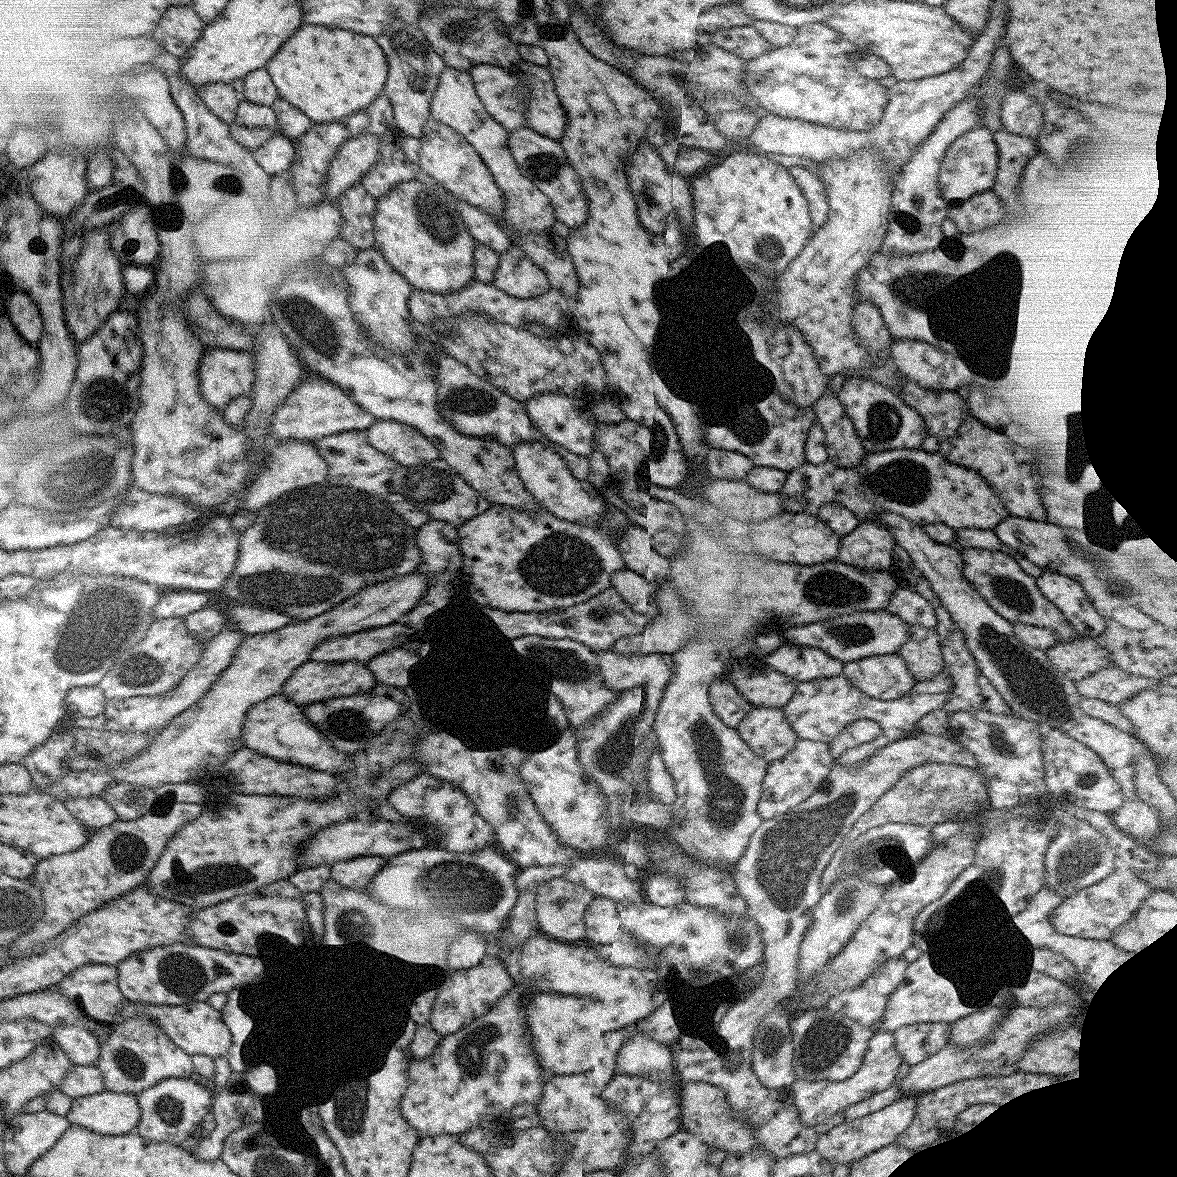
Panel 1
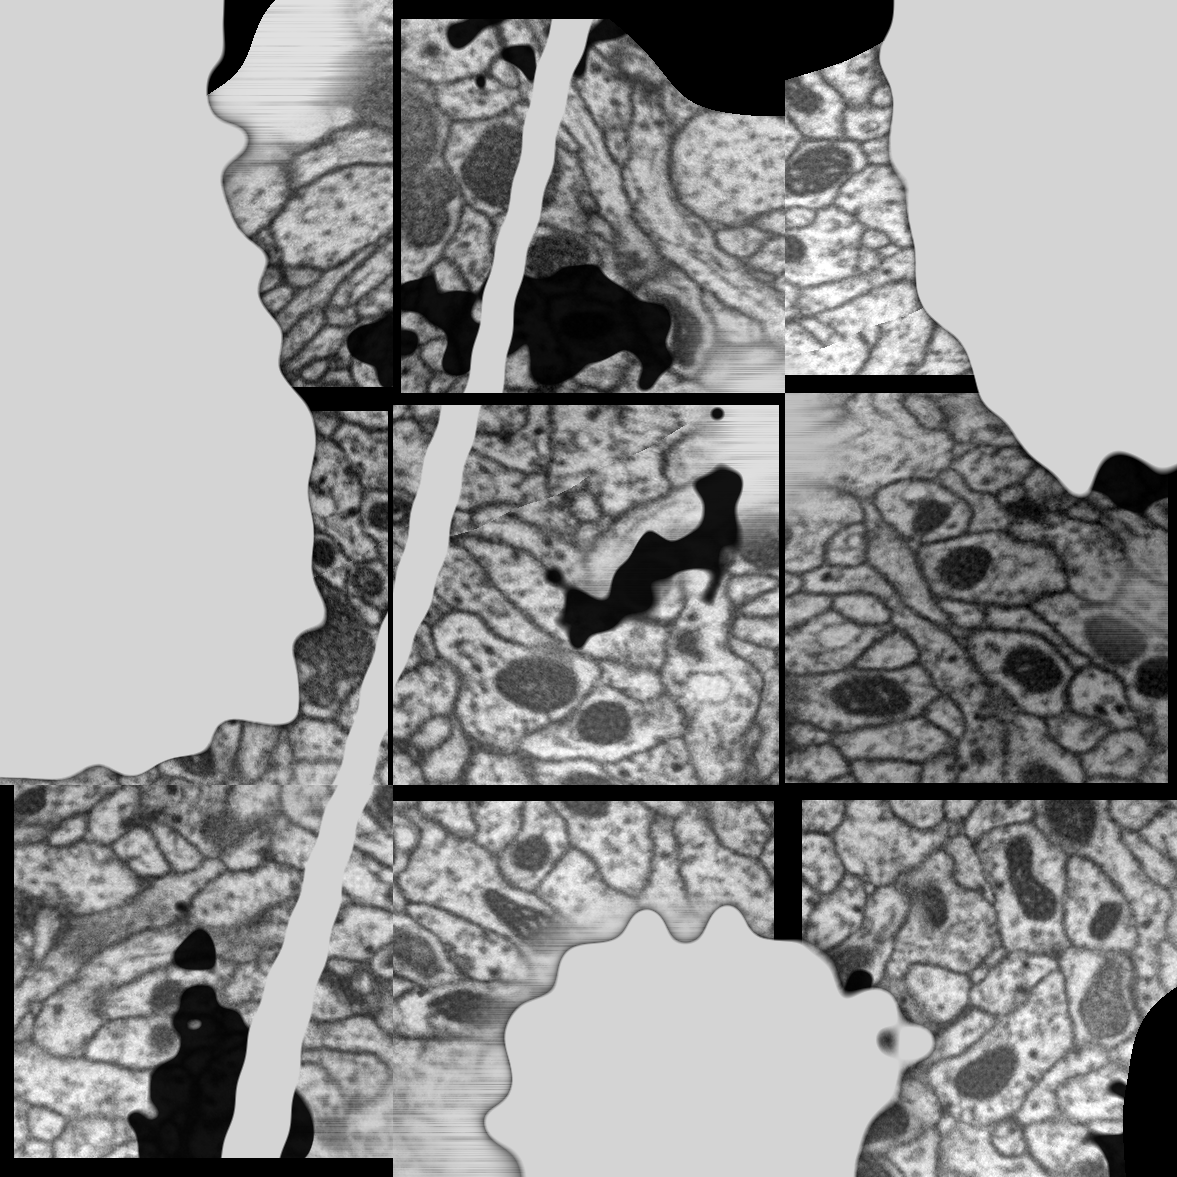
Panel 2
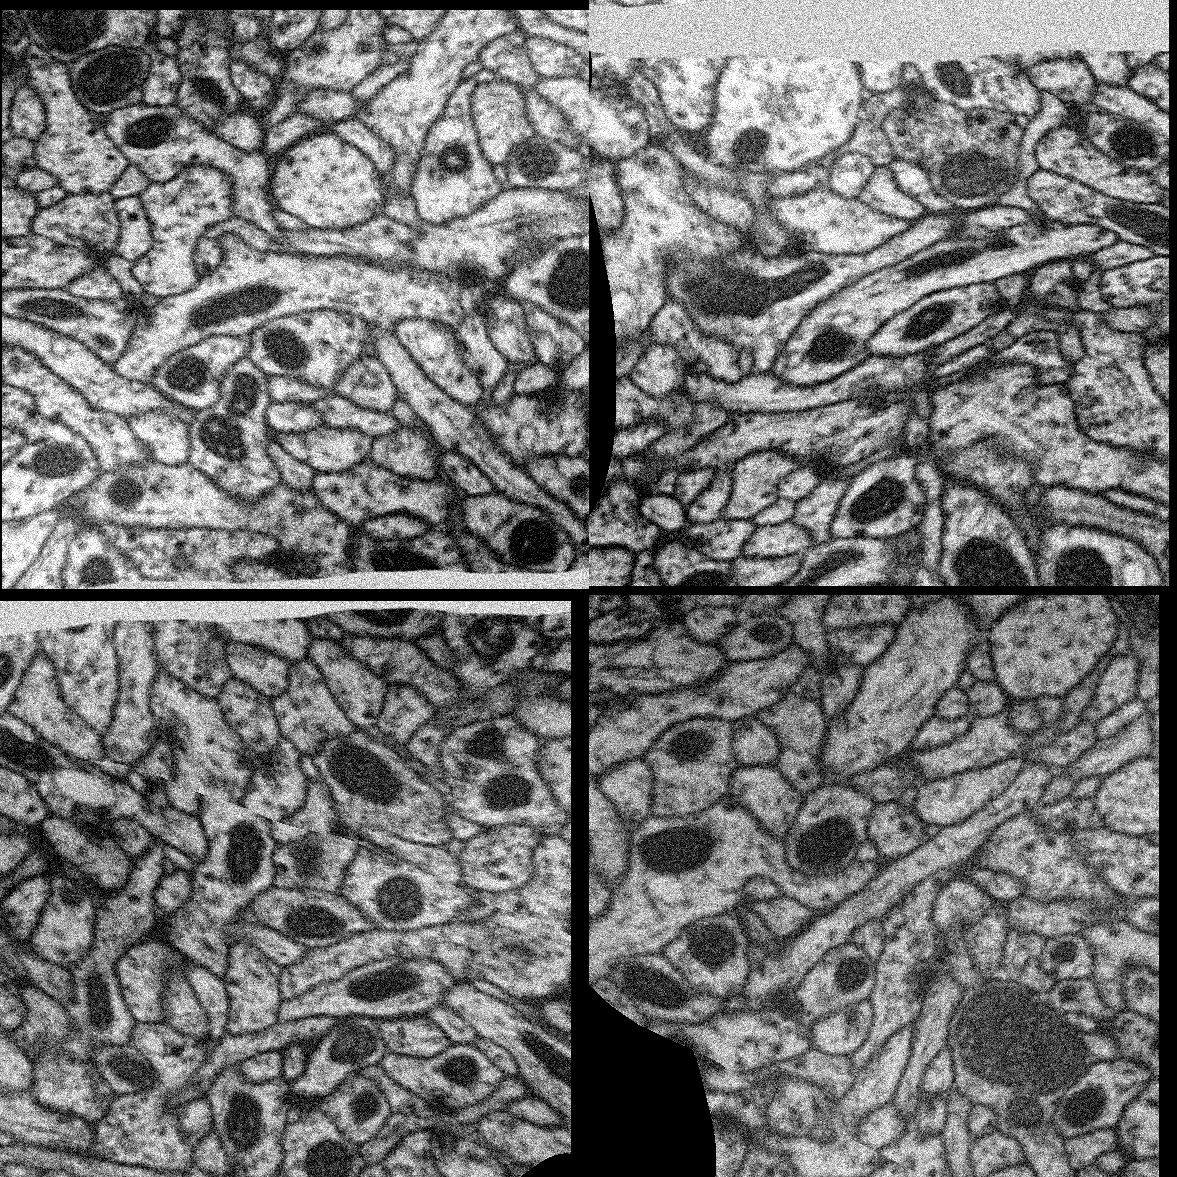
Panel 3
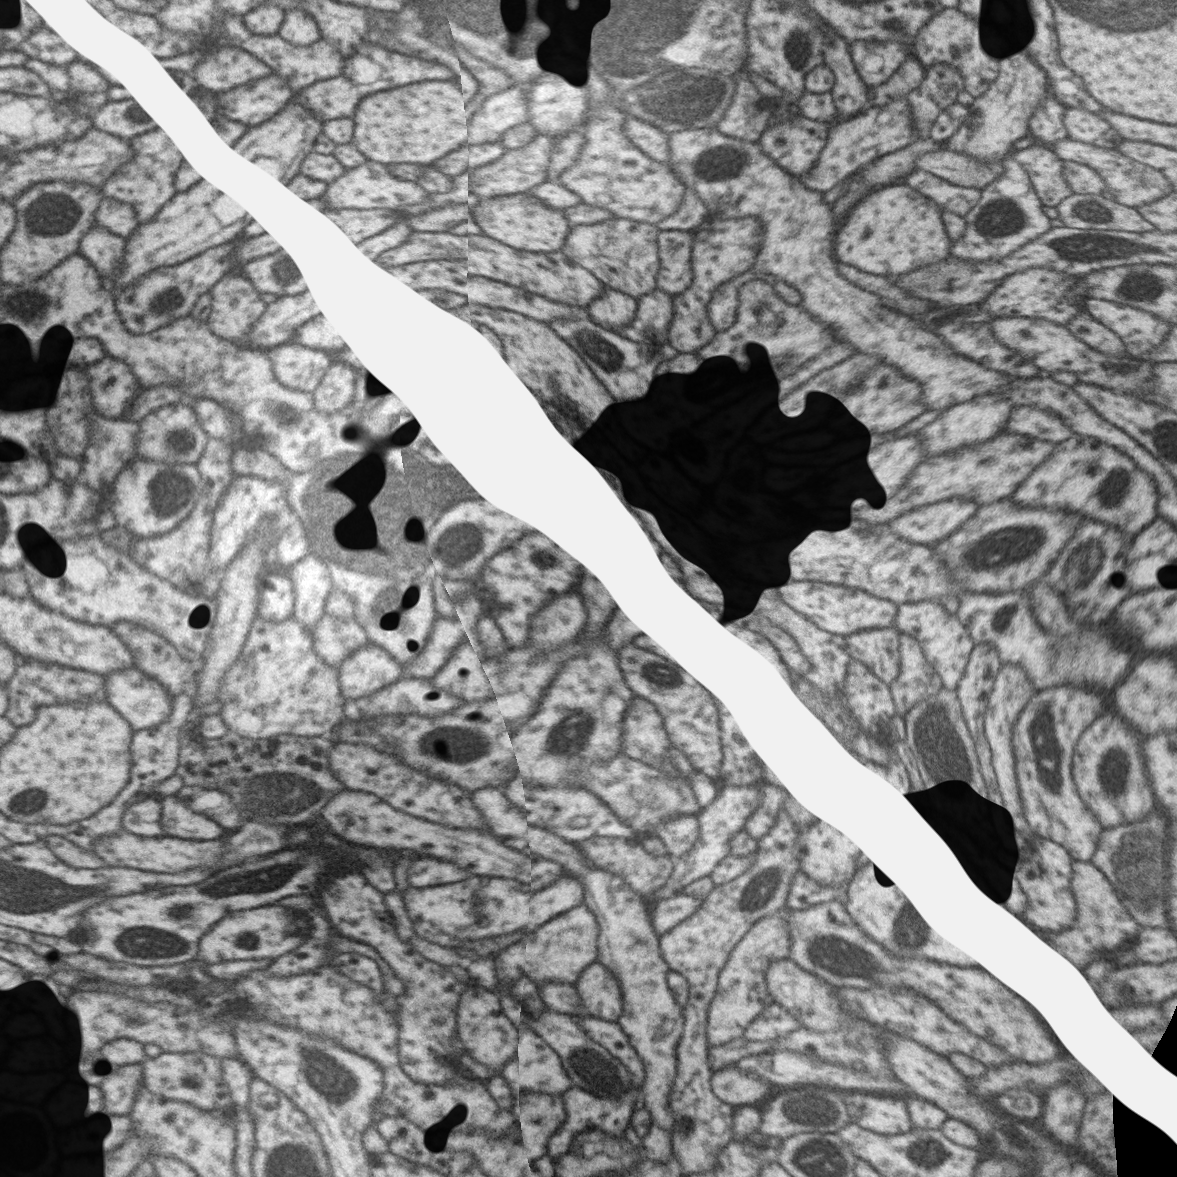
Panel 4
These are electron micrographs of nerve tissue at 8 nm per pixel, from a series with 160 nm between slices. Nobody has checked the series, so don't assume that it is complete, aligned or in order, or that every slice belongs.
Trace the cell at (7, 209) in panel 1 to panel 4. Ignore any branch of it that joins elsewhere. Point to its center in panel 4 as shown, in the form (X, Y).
(106, 251)

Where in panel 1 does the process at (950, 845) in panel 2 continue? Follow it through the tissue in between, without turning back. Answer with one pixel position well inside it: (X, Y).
(781, 871)

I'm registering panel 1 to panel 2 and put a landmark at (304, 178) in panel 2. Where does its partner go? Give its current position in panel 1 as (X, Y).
(291, 25)

